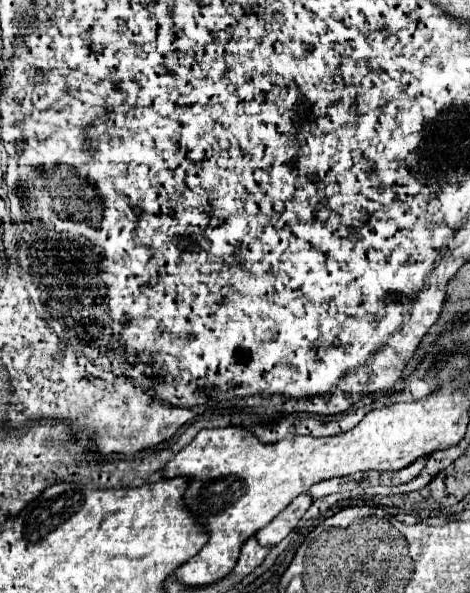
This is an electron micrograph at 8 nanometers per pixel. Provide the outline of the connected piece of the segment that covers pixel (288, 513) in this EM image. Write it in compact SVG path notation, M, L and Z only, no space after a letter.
M301 493L267 527L263 527L255 535L255 539L263 547L275 547L275 545L279 545L295 529L297 521L303 517L303 513L309 509L309 505L311 505L311 497L307 493Z

